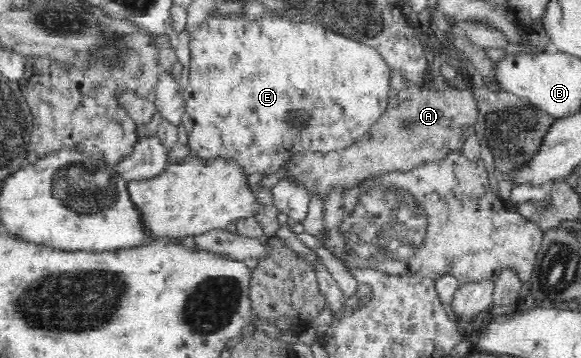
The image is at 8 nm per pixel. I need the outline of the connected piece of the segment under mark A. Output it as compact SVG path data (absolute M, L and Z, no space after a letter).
M456 83L442 91L418 88L398 106L388 105L384 114L358 141L335 151L305 150L288 162L285 176L294 175L298 181L321 196L333 187L352 188L364 179L388 171L411 171L464 146L467 135L475 132L478 106L472 90Z

